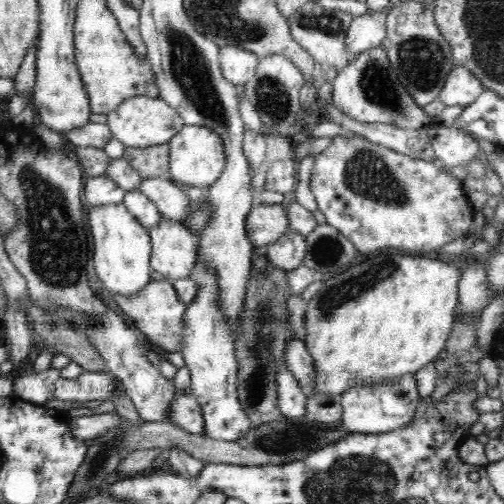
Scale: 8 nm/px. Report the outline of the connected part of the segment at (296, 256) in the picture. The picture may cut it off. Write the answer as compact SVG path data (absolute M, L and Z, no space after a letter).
M288 229L276 242L264 248L272 266L290 271L303 264L307 253L307 240L304 235Z

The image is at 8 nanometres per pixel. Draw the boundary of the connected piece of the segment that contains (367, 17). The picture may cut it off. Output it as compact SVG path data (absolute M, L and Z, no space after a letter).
M366 12L355 16L346 31L347 51L352 55L380 47L387 35L387 12Z

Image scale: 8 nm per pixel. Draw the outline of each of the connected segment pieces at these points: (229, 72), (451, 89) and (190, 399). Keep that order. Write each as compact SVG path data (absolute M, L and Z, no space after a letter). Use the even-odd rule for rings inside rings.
M237 46L219 47L219 65L224 78L234 85L245 85L254 75L260 57Z
M456 64L440 91L438 98L445 106L462 106L472 104L483 91L484 86L467 68Z
M174 394L174 400L168 404L170 424L182 428L190 434L204 435L205 418L196 397L192 394Z

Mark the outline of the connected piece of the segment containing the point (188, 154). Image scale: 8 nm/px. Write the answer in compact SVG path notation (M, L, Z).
M185 124L168 144L170 148L168 178L205 190L218 181L225 168L226 151L224 141L213 130L207 126Z

